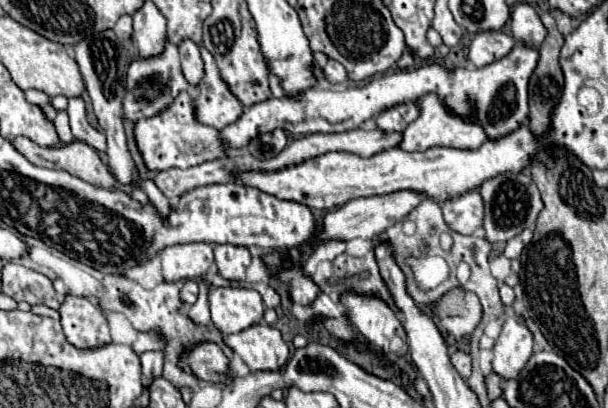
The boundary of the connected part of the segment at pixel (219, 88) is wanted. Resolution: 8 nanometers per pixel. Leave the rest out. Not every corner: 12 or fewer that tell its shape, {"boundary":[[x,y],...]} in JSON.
{"boundary":[[203,45],[205,75],[197,85],[197,123],[223,129],[243,109],[221,81]]}

